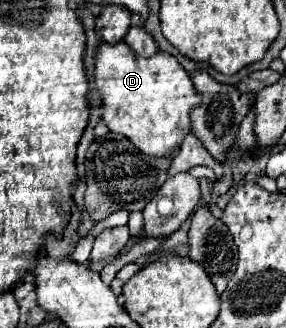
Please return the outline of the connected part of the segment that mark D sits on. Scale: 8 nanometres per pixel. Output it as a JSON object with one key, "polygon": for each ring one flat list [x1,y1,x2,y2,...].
{"polygon":[[102,42,94,52,94,84,100,94,100,118,110,132,126,136,148,156,174,156,176,146,190,132,188,112,200,104,190,74,168,52,150,58,136,56,126,42]]}

